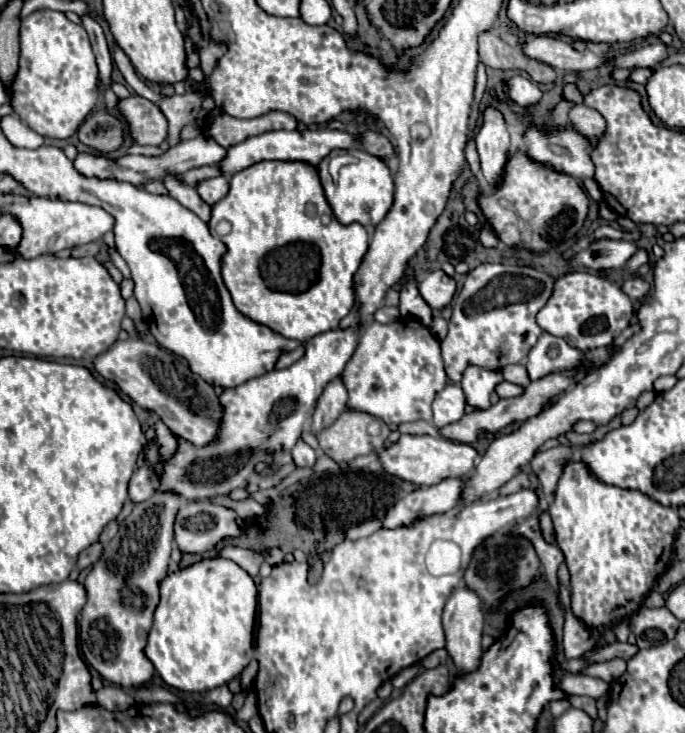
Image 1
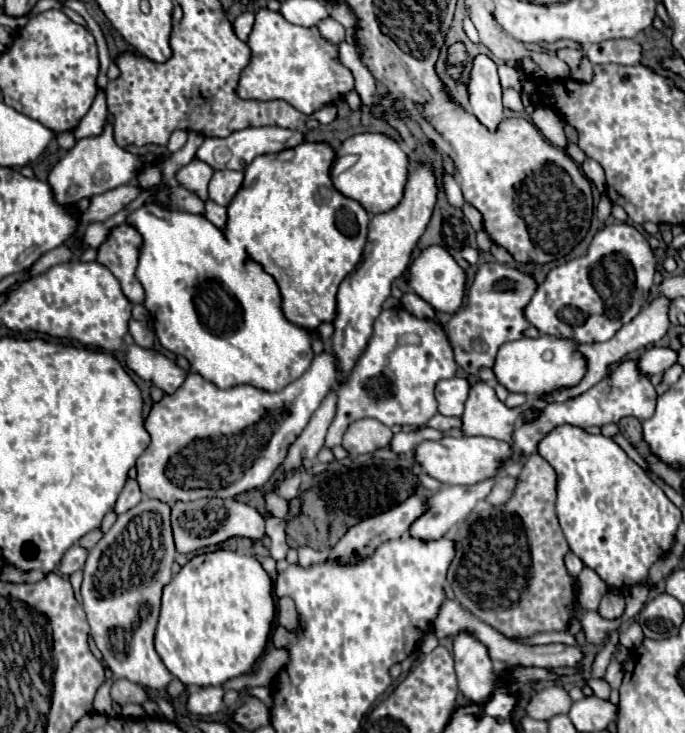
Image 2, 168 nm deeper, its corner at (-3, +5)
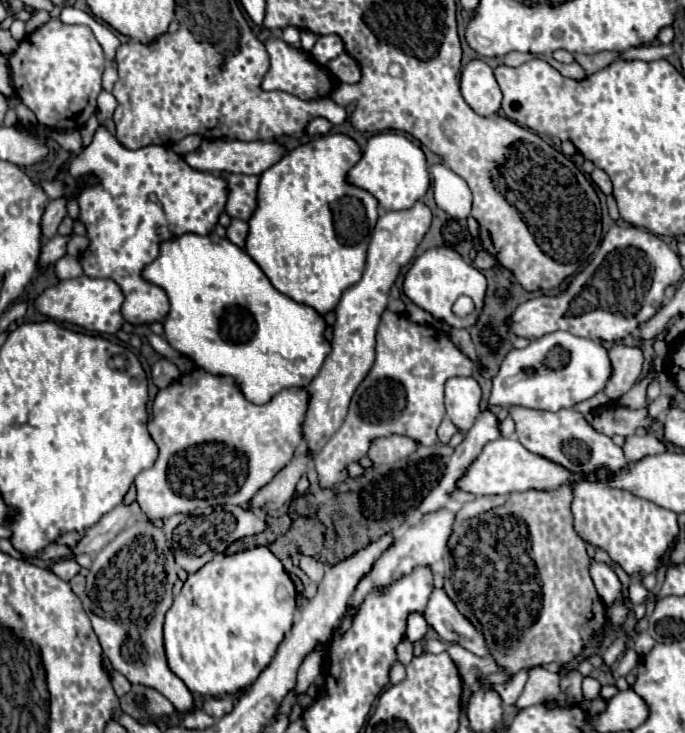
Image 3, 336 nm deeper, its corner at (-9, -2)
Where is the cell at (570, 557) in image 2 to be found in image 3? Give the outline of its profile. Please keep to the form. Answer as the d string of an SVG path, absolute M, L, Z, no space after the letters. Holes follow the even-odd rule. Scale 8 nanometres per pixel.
M592 562L590 564L590 576L592 576L594 586L596 586L596 590L598 590L604 604L614 604L614 602L624 600L622 582L608 564Z

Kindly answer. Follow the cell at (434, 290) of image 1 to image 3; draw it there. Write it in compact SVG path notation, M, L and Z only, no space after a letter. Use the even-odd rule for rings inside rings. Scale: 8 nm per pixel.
M430 248L426 250L422 256L418 256L410 270L406 272L404 276L404 294L416 304L420 306L422 310L430 312L436 320L444 320L446 324L450 324L452 328L468 328L468 326L474 326L482 308L484 308L484 296L486 296L486 288L488 288L488 282L486 282L486 276L476 270L472 264L468 264L456 250L452 248ZM458 296L470 296L474 300L474 306L476 310L468 316L468 318L456 318L452 314L452 304L456 302Z

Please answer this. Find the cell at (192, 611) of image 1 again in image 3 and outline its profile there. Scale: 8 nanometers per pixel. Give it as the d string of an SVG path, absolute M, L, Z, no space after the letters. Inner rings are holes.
M256 546L252 550L244 550L244 552L238 552L238 554L232 554L232 556L224 556L224 558L216 558L216 560L208 562L196 574L188 576L188 580L184 582L182 592L174 598L174 604L172 604L172 608L166 614L166 622L164 622L164 646L166 646L166 656L168 656L170 670L178 678L182 678L182 682L188 686L190 692L196 692L200 696L226 696L226 694L238 694L238 692L246 690L258 678L258 674L262 672L262 668L266 668L266 664L270 664L270 660L272 660L278 644L284 638L284 634L292 628L292 616L294 616L294 610L296 610L296 602L298 602L298 592L296 592L296 586L294 586L292 578L284 570L282 562L266 546Z

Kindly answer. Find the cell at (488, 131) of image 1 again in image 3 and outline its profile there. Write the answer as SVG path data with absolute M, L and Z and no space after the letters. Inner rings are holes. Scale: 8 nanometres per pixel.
M484 60L466 64L460 76L460 90L466 104L480 116L492 116L500 110L502 92L494 80L492 68Z

